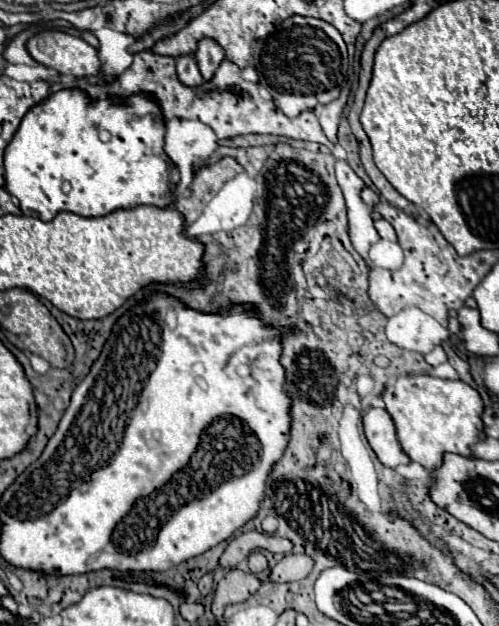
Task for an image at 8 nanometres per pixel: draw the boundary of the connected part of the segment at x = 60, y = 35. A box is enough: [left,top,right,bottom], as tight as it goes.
[27,31,101,77]

